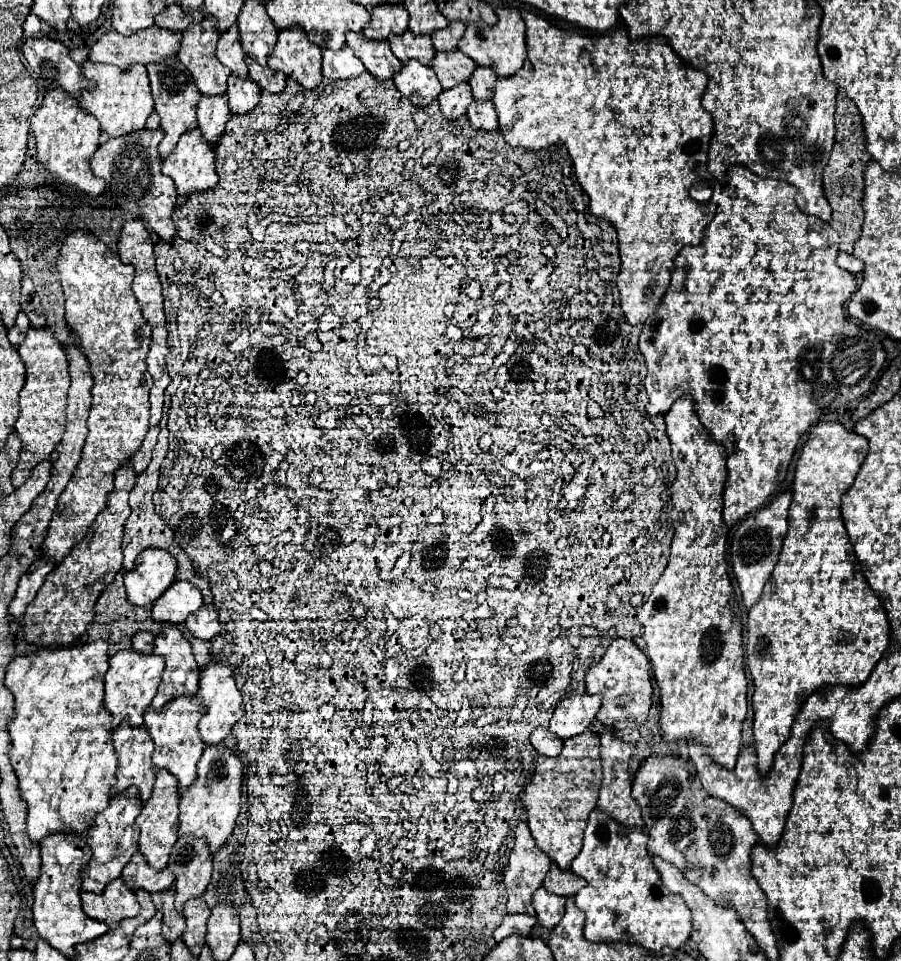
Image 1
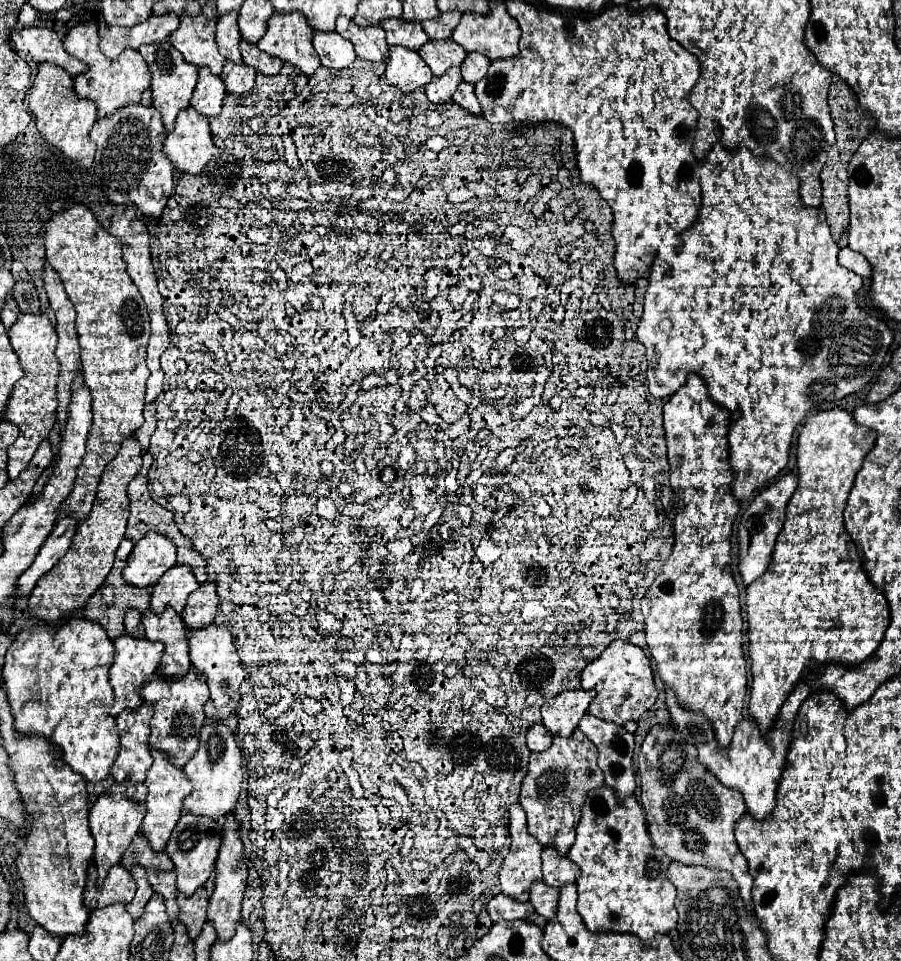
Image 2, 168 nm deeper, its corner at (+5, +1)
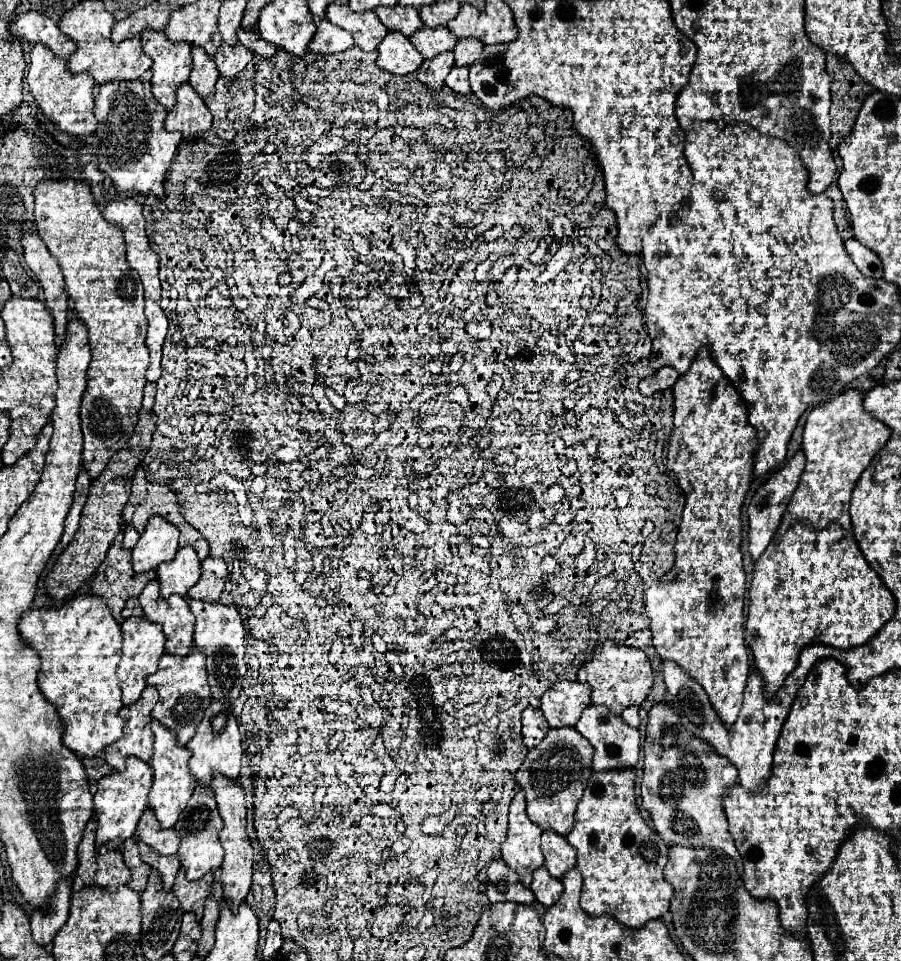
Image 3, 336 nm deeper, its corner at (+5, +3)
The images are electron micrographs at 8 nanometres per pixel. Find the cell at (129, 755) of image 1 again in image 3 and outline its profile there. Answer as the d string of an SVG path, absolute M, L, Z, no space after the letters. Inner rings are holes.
M146 686L142 696L120 710L120 718L124 720L124 734L120 740L104 748L106 762L114 770L124 770L126 768L126 758L128 756L138 756L142 760L152 760L152 708L158 702L158 692L152 686Z

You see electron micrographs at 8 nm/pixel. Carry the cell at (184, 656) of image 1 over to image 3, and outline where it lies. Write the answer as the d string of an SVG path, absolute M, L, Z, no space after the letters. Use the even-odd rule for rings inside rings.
M152 580L140 594L140 606L150 622L162 624L166 634L166 652L186 656L194 644L192 642L194 616L192 610L188 608L188 602L182 596L162 598L158 580Z

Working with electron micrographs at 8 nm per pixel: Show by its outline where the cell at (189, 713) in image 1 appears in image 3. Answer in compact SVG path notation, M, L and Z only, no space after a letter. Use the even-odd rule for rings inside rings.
M192 648L188 656L172 656L164 652L160 658L158 672L148 676L146 682L156 686L160 694L152 710L152 718L156 718L166 728L174 730L178 734L178 742L184 746L194 736L204 716L204 710L208 708L208 702L210 702L210 686L208 686L208 676L206 676L204 652L196 652L196 648Z

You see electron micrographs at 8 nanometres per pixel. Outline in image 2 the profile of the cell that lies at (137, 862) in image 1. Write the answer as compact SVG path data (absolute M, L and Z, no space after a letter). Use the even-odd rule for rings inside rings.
M138 834L132 840L132 844L128 846L128 850L124 852L122 866L126 870L132 870L136 866L142 866L146 870L160 870L160 872L174 870L172 860L166 856L166 852L154 852L154 850L150 850L148 840L144 840L142 834Z

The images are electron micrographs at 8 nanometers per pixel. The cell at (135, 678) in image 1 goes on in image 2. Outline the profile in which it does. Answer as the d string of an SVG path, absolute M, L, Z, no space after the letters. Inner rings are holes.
M128 634L116 638L114 646L116 646L116 654L114 654L114 662L110 666L110 686L114 690L112 716L118 716L118 712L122 712L122 710L136 710L142 706L140 690L154 676L154 672L160 664L160 658L164 654L164 646L160 642L148 642L146 638L132 638Z

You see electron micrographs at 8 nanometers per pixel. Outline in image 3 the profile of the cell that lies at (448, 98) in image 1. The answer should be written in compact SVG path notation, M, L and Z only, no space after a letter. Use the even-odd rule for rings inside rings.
M442 52L432 60L424 60L424 64L418 68L418 80L424 82L430 90L438 92L452 68L454 68L452 52Z

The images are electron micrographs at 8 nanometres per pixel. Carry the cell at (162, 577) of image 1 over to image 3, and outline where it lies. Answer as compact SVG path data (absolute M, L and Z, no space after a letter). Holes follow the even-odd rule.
M152 516L144 534L132 550L132 564L136 572L156 570L160 562L172 560L178 552L178 528L160 516Z

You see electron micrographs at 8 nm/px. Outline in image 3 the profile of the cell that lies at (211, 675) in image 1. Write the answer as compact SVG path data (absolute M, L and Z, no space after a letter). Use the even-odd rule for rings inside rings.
M188 600L188 604L196 616L194 646L206 652L208 684L212 688L212 698L224 704L232 704L242 690L242 678L246 674L246 662L244 662L246 630L242 626L242 618L236 606L230 606L230 604L204 602L204 600Z

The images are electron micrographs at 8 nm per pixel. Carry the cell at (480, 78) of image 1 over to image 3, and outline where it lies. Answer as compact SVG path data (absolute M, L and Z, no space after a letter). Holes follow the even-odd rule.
M458 38L456 48L452 50L456 66L470 66L474 60L480 58L482 48L484 44L480 44L480 40L476 38Z

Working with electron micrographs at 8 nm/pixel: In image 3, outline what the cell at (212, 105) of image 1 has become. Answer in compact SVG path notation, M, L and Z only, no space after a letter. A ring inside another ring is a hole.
M192 48L192 72L190 72L190 86L202 96L208 98L214 94L214 84L218 80L218 70L214 58L204 52L204 48Z

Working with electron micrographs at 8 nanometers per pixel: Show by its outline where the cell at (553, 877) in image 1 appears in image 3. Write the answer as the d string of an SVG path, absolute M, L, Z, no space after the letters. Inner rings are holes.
M552 830L542 832L542 852L544 852L544 866L554 878L562 878L562 874L574 868L576 864L576 850L558 832Z

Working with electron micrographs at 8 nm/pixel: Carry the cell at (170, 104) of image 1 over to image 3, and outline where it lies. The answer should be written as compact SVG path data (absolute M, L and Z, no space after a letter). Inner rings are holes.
M144 32L142 46L152 58L152 94L166 108L176 104L176 90L184 84L192 70L190 44L172 44L164 32Z

